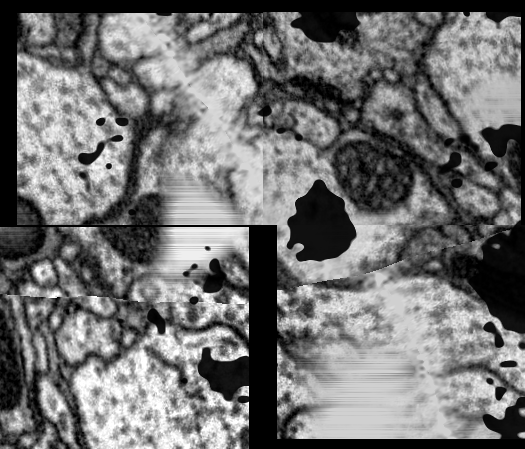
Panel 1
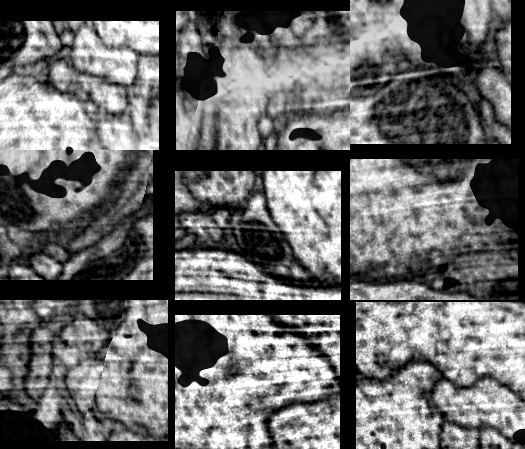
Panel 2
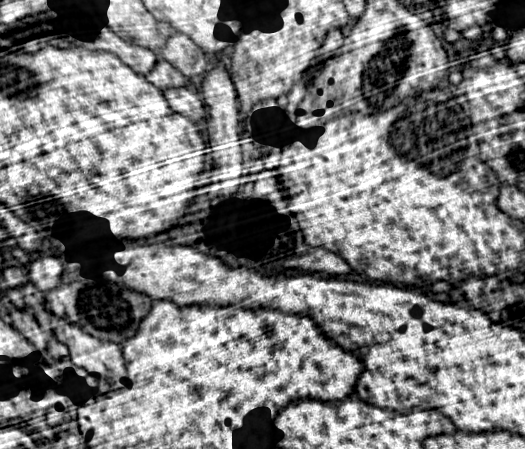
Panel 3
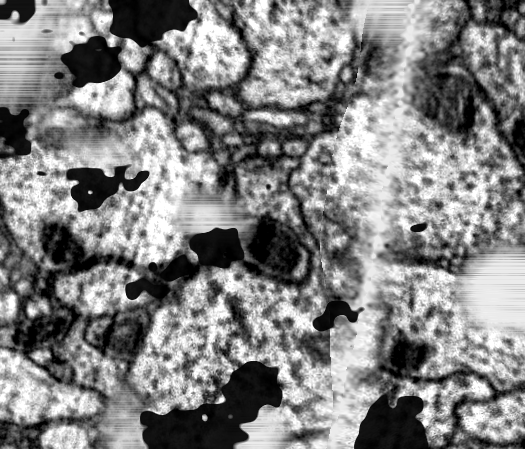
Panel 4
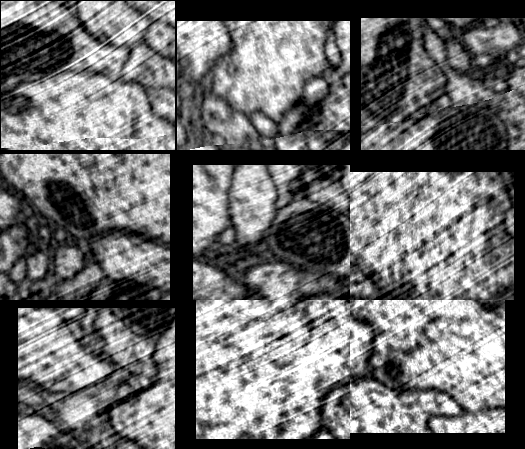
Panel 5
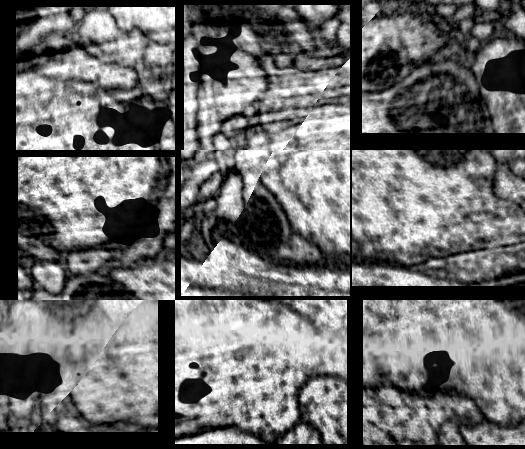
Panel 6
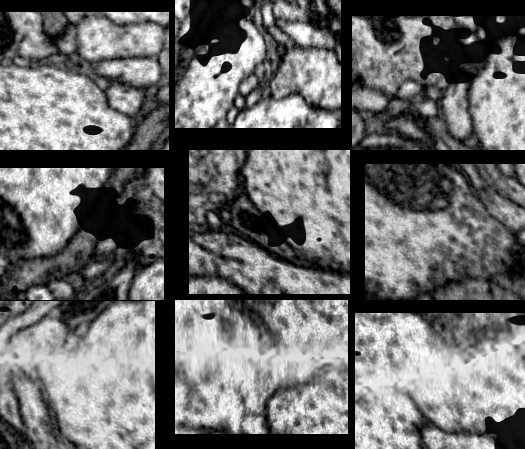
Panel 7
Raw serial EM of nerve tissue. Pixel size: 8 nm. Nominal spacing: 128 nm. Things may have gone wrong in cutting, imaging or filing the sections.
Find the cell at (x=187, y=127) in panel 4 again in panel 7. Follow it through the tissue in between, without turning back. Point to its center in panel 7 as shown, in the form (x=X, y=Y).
(x=130, y=101)

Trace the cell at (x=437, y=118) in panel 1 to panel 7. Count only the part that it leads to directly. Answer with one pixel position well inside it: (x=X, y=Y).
(x=455, y=111)

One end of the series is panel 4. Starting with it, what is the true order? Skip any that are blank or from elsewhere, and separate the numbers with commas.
4, 5, 3, 6, 2, 7, 1

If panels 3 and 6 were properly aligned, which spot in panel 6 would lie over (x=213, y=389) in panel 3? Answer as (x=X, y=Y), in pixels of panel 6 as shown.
(x=248, y=358)

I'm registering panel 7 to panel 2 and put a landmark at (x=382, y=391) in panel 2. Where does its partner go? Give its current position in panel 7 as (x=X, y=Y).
(x=372, y=422)

